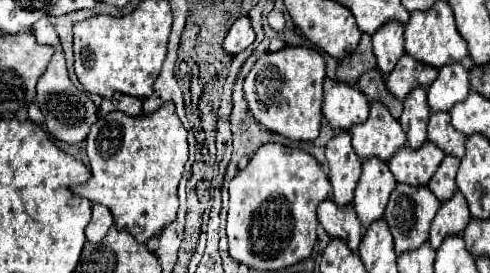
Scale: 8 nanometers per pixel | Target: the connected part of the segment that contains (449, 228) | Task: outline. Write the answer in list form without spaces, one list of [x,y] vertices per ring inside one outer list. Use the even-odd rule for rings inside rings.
[[[457,190],[455,196],[451,196],[451,200],[445,200],[431,224],[429,230],[429,242],[433,246],[433,250],[439,248],[439,244],[443,242],[445,236],[451,234],[461,234],[463,228],[467,226],[471,214],[467,208],[467,200],[463,200],[463,194]]]

